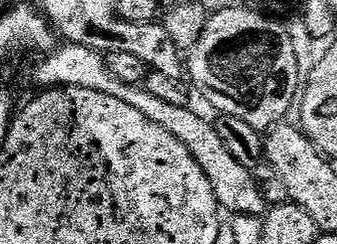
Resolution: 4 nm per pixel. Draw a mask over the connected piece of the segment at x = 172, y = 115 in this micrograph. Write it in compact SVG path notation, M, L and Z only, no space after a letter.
M142 87L140 92L129 92L127 96L120 96L119 101L125 102L126 105L133 106L139 110L151 122L156 122L167 133L173 134L178 141L185 145L189 150L190 156L201 166L205 174L206 181L213 190L214 197L217 198L220 207L224 211L234 215L258 216L262 217L267 210L267 203L257 186L257 179L254 173L241 166L239 162L224 146L220 135L215 130L214 123L208 122L201 118L197 113L189 110L186 105L167 103L149 94L146 87Z

